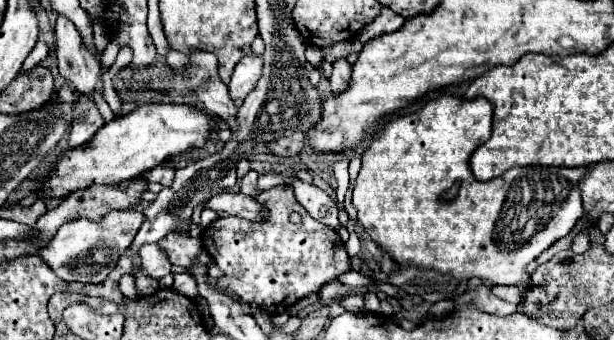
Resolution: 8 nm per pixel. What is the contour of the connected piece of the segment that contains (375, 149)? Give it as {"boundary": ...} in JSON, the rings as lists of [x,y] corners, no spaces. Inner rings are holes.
{"boundary":[[[443,93],[443,95],[427,101],[423,105],[423,109],[409,113],[409,115],[403,115],[403,117],[397,117],[397,119],[389,121],[383,127],[383,131],[379,131],[377,135],[371,135],[371,145],[363,153],[363,165],[361,165],[359,177],[355,181],[353,205],[357,207],[357,219],[365,227],[365,231],[375,239],[377,245],[387,249],[397,263],[401,263],[401,265],[405,265],[405,263],[425,265],[431,269],[441,269],[441,273],[453,273],[453,277],[457,281],[467,281],[471,277],[479,277],[479,279],[489,279],[489,281],[499,283],[499,285],[519,285],[521,281],[529,281],[527,265],[533,263],[557,239],[565,237],[575,227],[577,219],[581,219],[583,203],[579,197],[579,179],[585,175],[583,167],[575,167],[575,169],[567,169],[567,167],[559,167],[559,169],[557,167],[513,167],[513,169],[505,171],[505,175],[491,179],[491,181],[485,181],[485,183],[475,179],[475,175],[469,167],[469,157],[479,145],[491,137],[492,119],[493,105],[485,97],[463,99],[463,97]]]}

